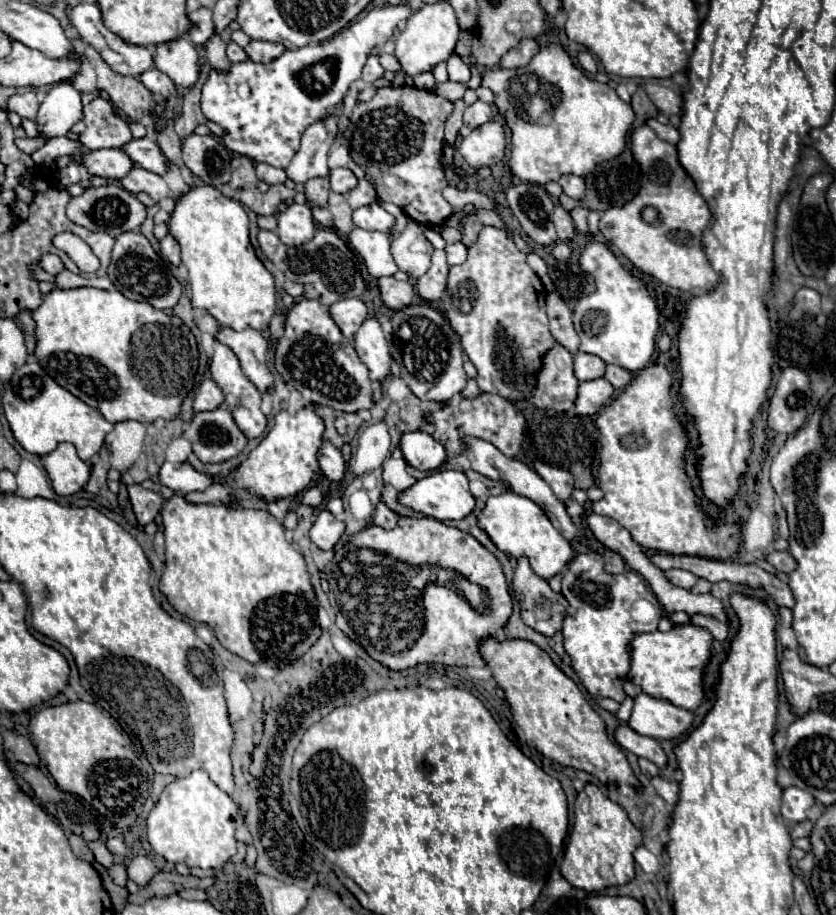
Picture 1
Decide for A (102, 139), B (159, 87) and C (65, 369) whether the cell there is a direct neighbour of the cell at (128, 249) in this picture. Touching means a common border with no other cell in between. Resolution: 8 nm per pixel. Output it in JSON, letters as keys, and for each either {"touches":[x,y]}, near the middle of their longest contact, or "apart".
{"A":"apart","B":"apart","C":{"touches":[138,301]}}

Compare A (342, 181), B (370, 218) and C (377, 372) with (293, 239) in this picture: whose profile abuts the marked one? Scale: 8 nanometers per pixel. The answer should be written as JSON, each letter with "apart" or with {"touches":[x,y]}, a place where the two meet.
{"A":"apart","B":"apart","C":"apart"}

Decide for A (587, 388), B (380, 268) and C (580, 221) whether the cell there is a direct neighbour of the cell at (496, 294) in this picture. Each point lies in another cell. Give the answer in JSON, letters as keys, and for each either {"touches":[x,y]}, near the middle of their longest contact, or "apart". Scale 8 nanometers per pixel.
{"A":"apart","B":"apart","C":"apart"}

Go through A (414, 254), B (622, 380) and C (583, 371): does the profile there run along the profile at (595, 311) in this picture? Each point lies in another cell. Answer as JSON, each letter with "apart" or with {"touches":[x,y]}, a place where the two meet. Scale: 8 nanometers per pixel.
{"A":"apart","B":{"touches":[622,367]},"C":{"touches":[595,355]}}

